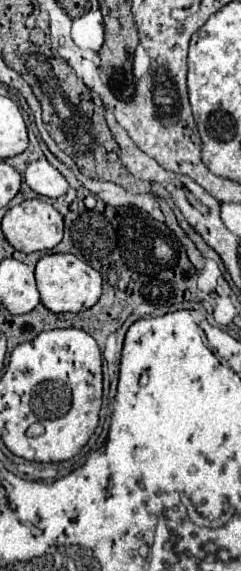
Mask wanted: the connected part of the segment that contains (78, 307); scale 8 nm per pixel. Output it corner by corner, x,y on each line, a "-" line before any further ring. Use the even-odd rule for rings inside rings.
48,254
36,264
36,286
42,304
50,312
82,312
92,308
102,292
102,276
74,254

